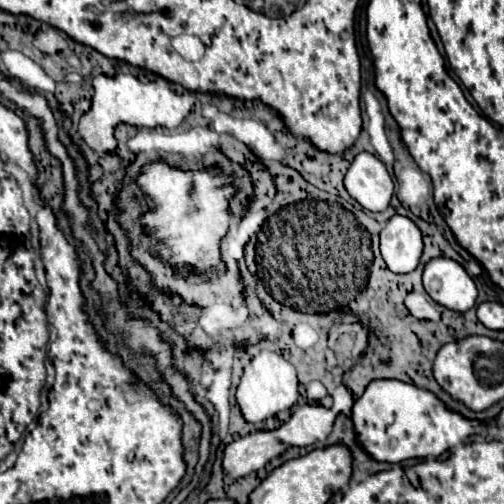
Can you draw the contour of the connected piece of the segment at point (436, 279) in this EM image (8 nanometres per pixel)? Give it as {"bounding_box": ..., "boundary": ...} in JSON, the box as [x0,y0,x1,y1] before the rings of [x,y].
{"bounding_box":[423,256,477,312],"boundary":[[[445,256],[431,258],[423,270],[423,286],[427,294],[441,306],[465,312],[475,306],[477,286],[467,270]]]}

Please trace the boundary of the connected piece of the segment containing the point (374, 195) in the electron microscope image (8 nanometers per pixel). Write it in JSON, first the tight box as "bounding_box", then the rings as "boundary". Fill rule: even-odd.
{"bounding_box":[345,152,395,212],"boundary":[[[361,152],[347,170],[345,188],[363,208],[381,212],[389,206],[395,186],[385,164],[375,154]]]}

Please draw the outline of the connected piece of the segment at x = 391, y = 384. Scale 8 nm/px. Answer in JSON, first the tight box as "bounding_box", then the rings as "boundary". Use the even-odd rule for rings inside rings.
{"bounding_box":[353,380,485,462],"boundary":[[[373,380],[361,398],[355,400],[353,406],[353,424],[357,432],[357,440],[361,446],[379,462],[401,462],[409,458],[429,458],[429,456],[441,456],[449,448],[467,442],[473,434],[479,434],[485,428],[483,420],[469,420],[461,416],[459,412],[453,412],[445,408],[445,404],[429,390],[417,388],[413,384],[405,384],[399,380]]]}

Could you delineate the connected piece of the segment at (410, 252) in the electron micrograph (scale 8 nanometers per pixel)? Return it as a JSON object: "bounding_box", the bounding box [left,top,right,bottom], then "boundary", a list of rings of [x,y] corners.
{"bounding_box":[381,214,423,274],"boundary":[[[399,214],[389,218],[387,226],[381,230],[381,254],[389,270],[397,274],[415,270],[421,252],[423,236],[417,224],[411,218]]]}

